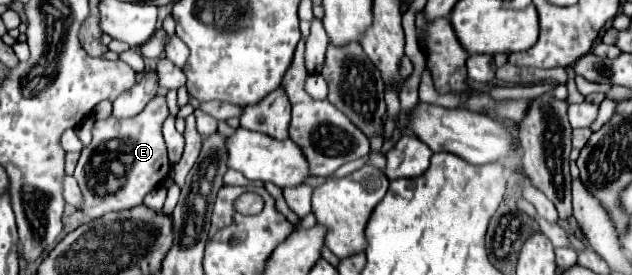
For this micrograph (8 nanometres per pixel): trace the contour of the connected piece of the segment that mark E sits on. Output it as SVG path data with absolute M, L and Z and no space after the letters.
M155 96L143 112L127 120L95 120L93 140L81 150L81 158L75 168L77 184L83 194L83 216L87 220L101 218L107 212L117 212L143 204L145 194L157 188L169 174L171 162L167 146L161 136L163 120L169 116L163 96Z

